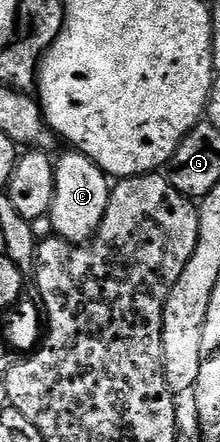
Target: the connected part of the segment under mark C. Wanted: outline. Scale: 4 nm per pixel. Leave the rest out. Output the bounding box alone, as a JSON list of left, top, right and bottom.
[50,150,110,246]

